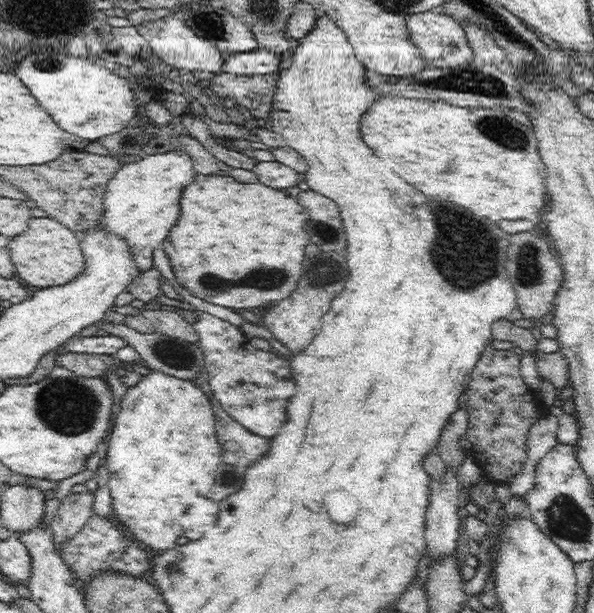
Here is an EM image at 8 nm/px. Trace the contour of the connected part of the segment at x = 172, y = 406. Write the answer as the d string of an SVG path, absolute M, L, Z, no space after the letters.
M157 371L143 376L137 385L128 388L120 406L106 455L110 477L107 488L113 511L110 518L114 518L111 520L119 531L138 544L149 546L153 552L167 552L175 548L185 530L183 518L191 504L187 498L207 496L219 472L219 464L223 462L213 407L191 381Z

